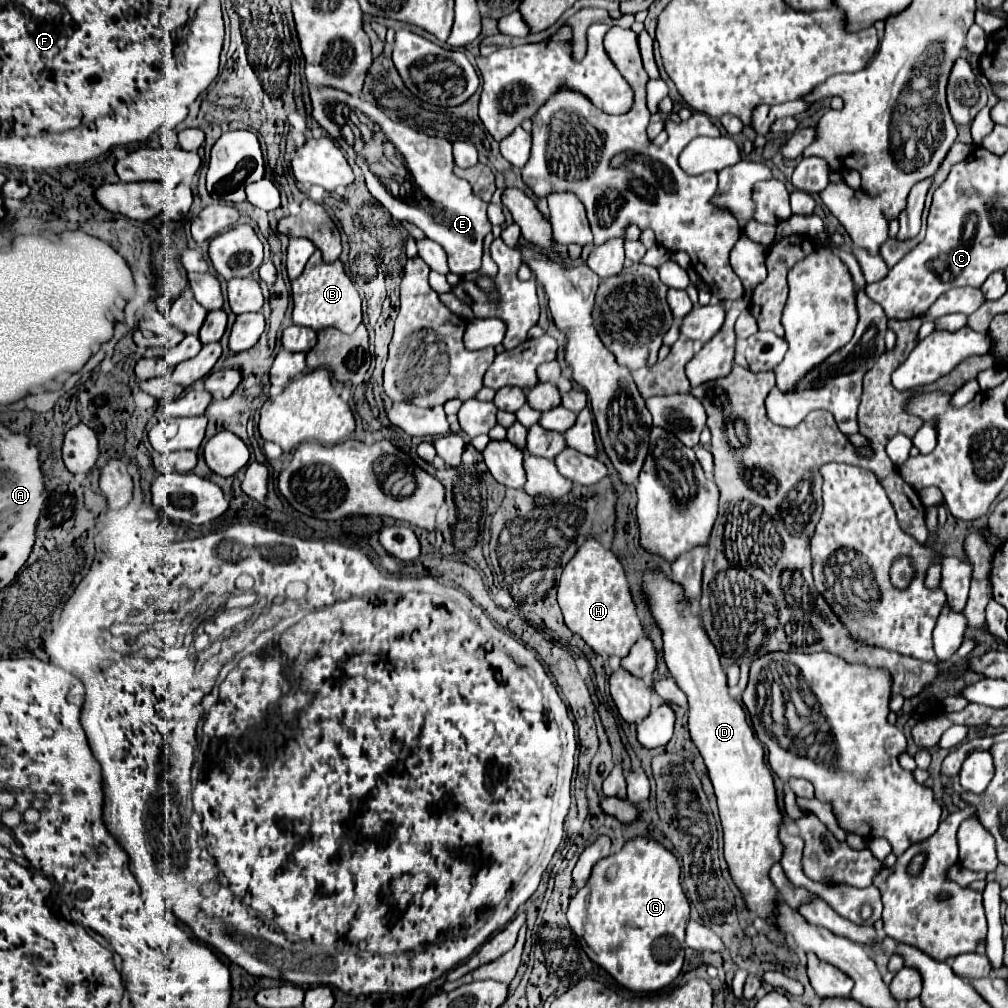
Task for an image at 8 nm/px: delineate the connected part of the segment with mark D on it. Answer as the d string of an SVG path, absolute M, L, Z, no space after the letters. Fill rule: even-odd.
M646 568L640 580L642 600L646 602L656 626L662 632L666 666L690 704L688 730L714 784L724 828L724 856L730 866L732 880L742 890L748 908L758 918L772 924L774 902L780 898L780 894L770 882L768 870L774 862L780 862L782 856L782 844L778 840L782 814L776 806L770 768L764 762L764 746L748 726L744 708L728 694L726 674L720 668L718 650L710 644L710 638L702 628L702 618L690 612L690 600L686 592L682 592L682 586L674 584L658 568Z

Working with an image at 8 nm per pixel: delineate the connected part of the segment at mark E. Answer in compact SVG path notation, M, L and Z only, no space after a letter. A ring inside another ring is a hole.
M310 86L310 98L312 98L312 116L314 120L340 144L340 148L344 148L354 160L356 164L362 168L364 176L366 176L366 186L370 190L370 194L398 220L408 220L412 224L416 224L426 238L438 242L446 254L448 254L448 266L454 274L468 274L480 268L480 260L482 260L482 240L484 236L490 232L490 222L486 218L486 202L480 200L478 196L474 196L470 183L459 178L453 172L454 159L452 154L452 144L444 138L436 138L436 136L426 136L422 132L412 130L410 126L406 126L404 122L392 122L380 108L362 102L358 96L350 96L344 92L338 92L334 88L314 88ZM338 104L344 104L348 108L360 110L364 112L372 122L376 122L386 138L396 146L396 150L402 154L408 172L414 178L414 186L418 186L418 194L414 194L414 198L394 198L388 190L384 190L384 186L380 184L378 176L370 172L368 164L364 162L364 158L358 158L354 148L348 146L348 142L344 140L340 126L334 122L334 110Z

